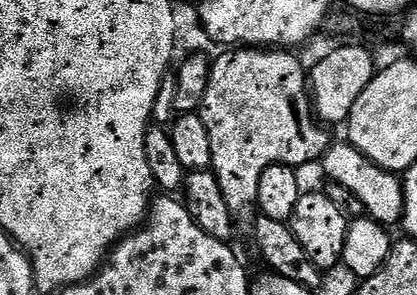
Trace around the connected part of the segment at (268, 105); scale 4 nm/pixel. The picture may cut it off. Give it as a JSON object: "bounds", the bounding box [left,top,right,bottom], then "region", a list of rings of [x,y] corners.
{"bounds":[199,46,330,225],"region":[[[241,46],[222,52],[225,53],[218,60],[212,61],[207,94],[203,94],[199,115],[203,118],[203,126],[207,126],[207,135],[211,137],[211,171],[215,178],[219,178],[227,210],[231,210],[238,225],[248,225],[259,212],[257,195],[263,170],[276,164],[286,164],[295,169],[300,169],[301,164],[316,165],[329,149],[330,129],[322,126],[315,115],[307,68],[292,56],[292,51]]]}

